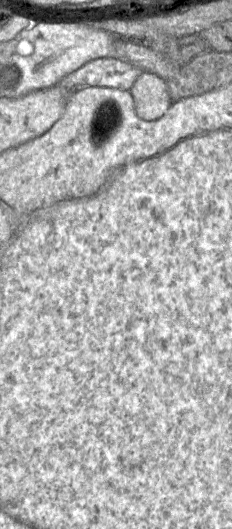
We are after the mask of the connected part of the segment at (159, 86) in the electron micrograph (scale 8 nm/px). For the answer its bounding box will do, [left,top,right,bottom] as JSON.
[129,72,172,121]

